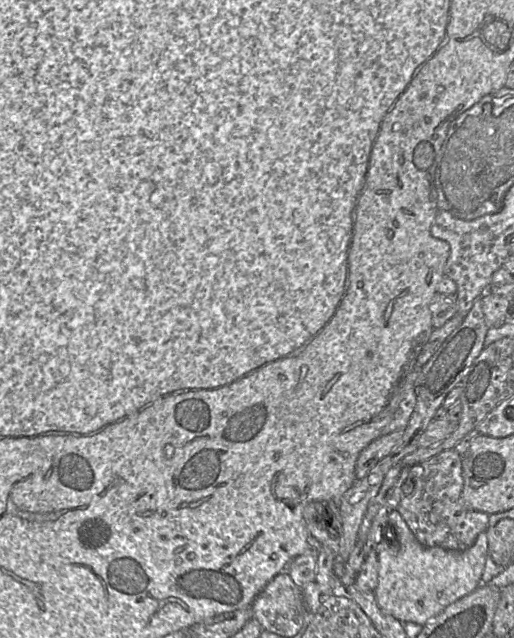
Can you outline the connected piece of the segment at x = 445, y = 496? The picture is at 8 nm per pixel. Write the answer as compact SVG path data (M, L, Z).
M454 449L409 467L397 511L423 546L463 551L475 543L480 533L488 530L489 514L463 504L463 486L462 457Z

